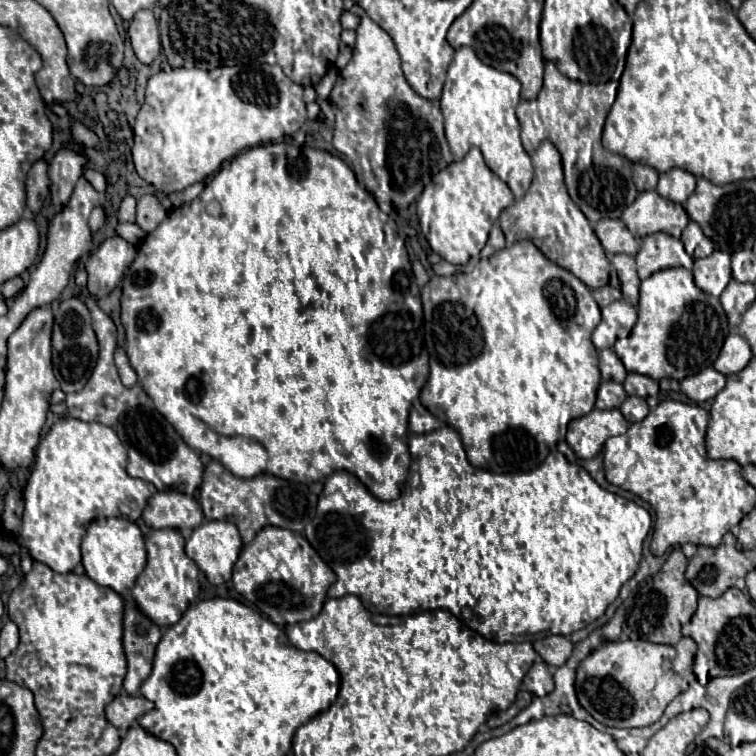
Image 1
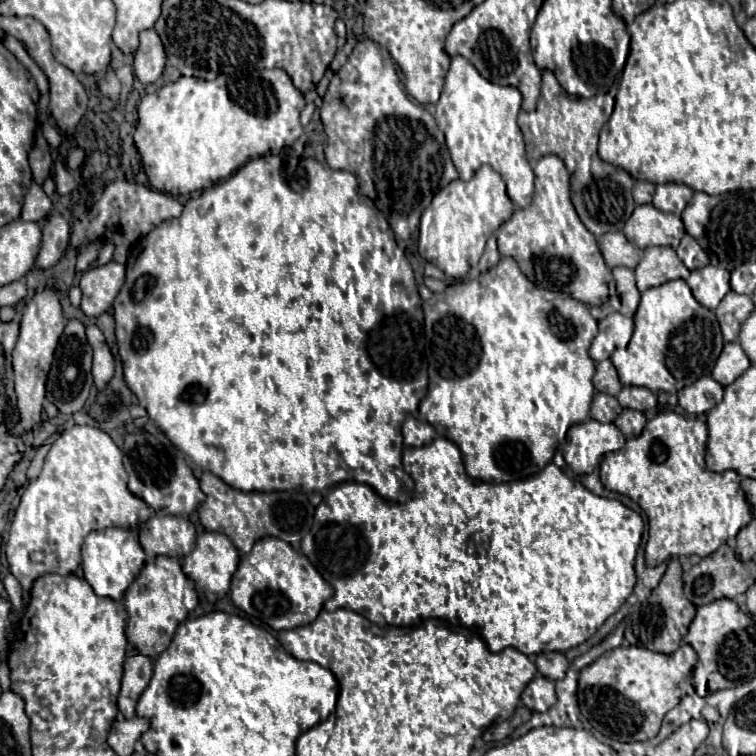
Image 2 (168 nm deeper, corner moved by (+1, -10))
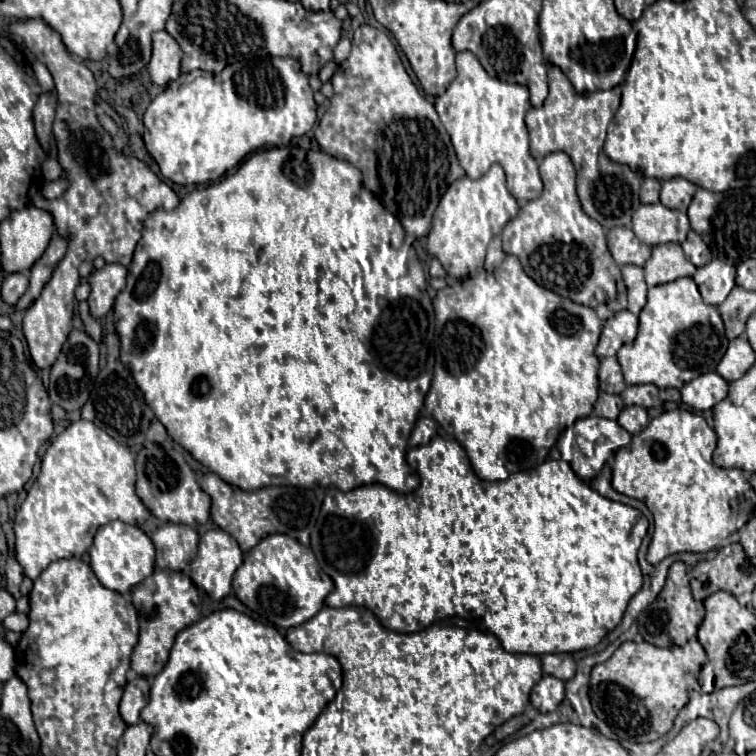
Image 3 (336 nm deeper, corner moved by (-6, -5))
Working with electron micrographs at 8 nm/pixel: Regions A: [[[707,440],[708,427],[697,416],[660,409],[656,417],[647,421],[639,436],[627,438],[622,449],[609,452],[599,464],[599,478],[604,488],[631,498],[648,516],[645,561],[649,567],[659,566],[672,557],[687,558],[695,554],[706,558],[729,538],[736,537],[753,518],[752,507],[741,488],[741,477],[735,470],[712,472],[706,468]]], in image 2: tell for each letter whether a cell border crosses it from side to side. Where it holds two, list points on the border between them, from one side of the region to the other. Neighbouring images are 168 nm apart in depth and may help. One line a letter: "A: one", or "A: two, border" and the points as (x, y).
A: one

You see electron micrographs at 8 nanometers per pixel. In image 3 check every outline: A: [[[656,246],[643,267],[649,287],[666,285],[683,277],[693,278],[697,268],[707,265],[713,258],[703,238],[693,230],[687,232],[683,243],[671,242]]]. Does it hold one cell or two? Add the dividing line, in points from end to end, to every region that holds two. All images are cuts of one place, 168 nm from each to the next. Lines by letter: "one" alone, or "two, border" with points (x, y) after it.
A: two, border (680, 244), (683, 253), (698, 267)

